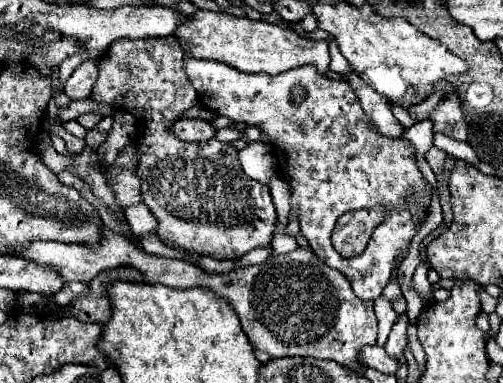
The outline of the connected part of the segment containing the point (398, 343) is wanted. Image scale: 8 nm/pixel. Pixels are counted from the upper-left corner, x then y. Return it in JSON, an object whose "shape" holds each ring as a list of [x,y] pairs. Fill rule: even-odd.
{"shape":[[[402,313],[402,315],[396,319],[396,323],[394,323],[394,327],[392,327],[390,335],[388,335],[388,341],[386,341],[386,347],[384,347],[384,349],[386,349],[388,355],[392,355],[394,359],[398,359],[398,357],[404,353],[404,349],[406,349],[406,343],[408,343],[408,339],[406,339],[408,325],[410,325],[408,315]]]}

